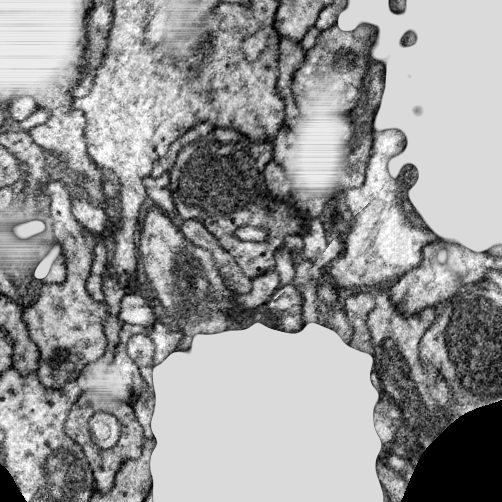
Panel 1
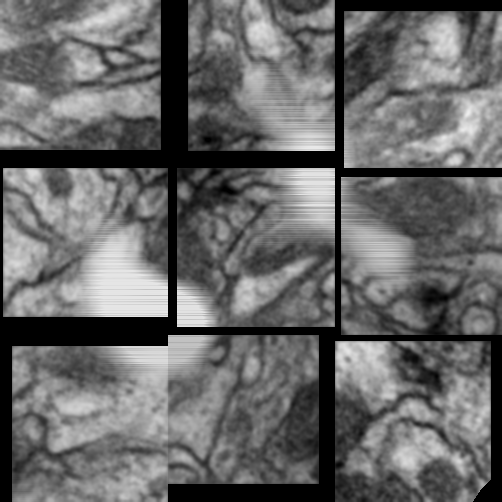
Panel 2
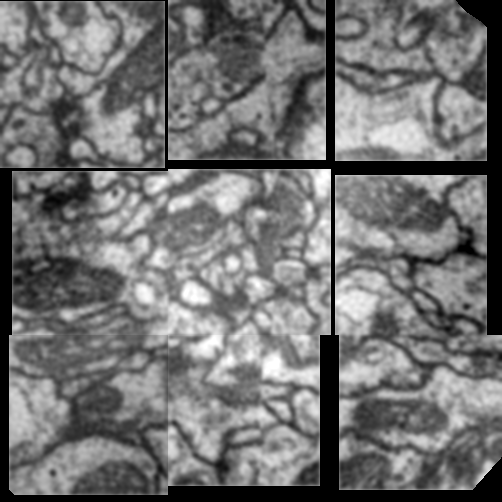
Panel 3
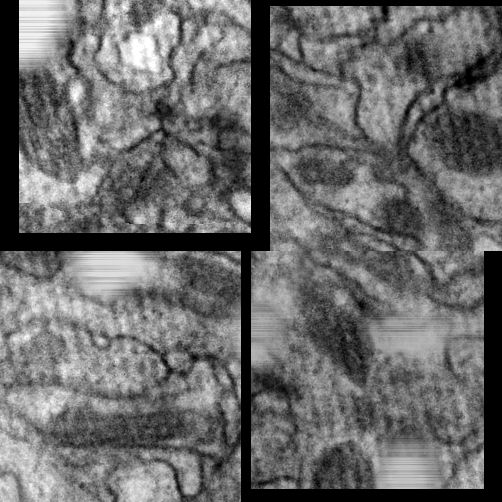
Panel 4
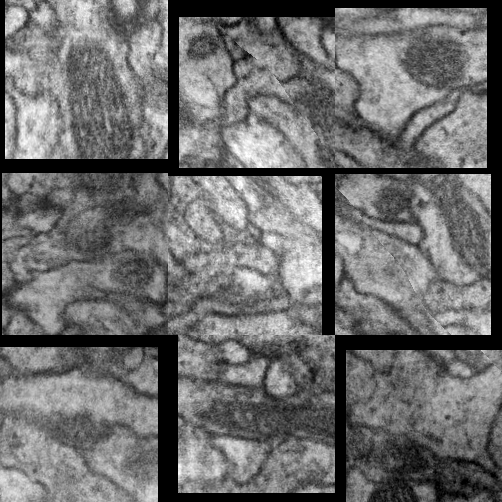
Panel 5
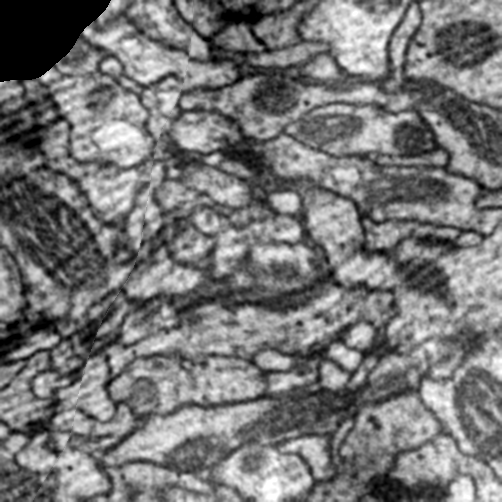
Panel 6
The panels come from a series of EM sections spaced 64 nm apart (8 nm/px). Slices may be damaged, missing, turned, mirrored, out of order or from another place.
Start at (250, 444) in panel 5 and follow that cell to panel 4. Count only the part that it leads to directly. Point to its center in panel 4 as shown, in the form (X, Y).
(187, 463)

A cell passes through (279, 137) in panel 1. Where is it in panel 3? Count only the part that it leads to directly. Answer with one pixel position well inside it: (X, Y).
(285, 272)

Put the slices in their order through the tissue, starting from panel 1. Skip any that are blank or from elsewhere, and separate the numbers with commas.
1, 2, 3, 4, 6, 5

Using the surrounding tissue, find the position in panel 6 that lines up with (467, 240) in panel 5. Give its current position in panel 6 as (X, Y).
(488, 143)

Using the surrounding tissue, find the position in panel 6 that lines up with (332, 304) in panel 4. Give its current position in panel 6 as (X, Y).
(405, 251)

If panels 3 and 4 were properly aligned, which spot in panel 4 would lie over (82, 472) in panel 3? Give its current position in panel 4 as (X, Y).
(473, 180)

